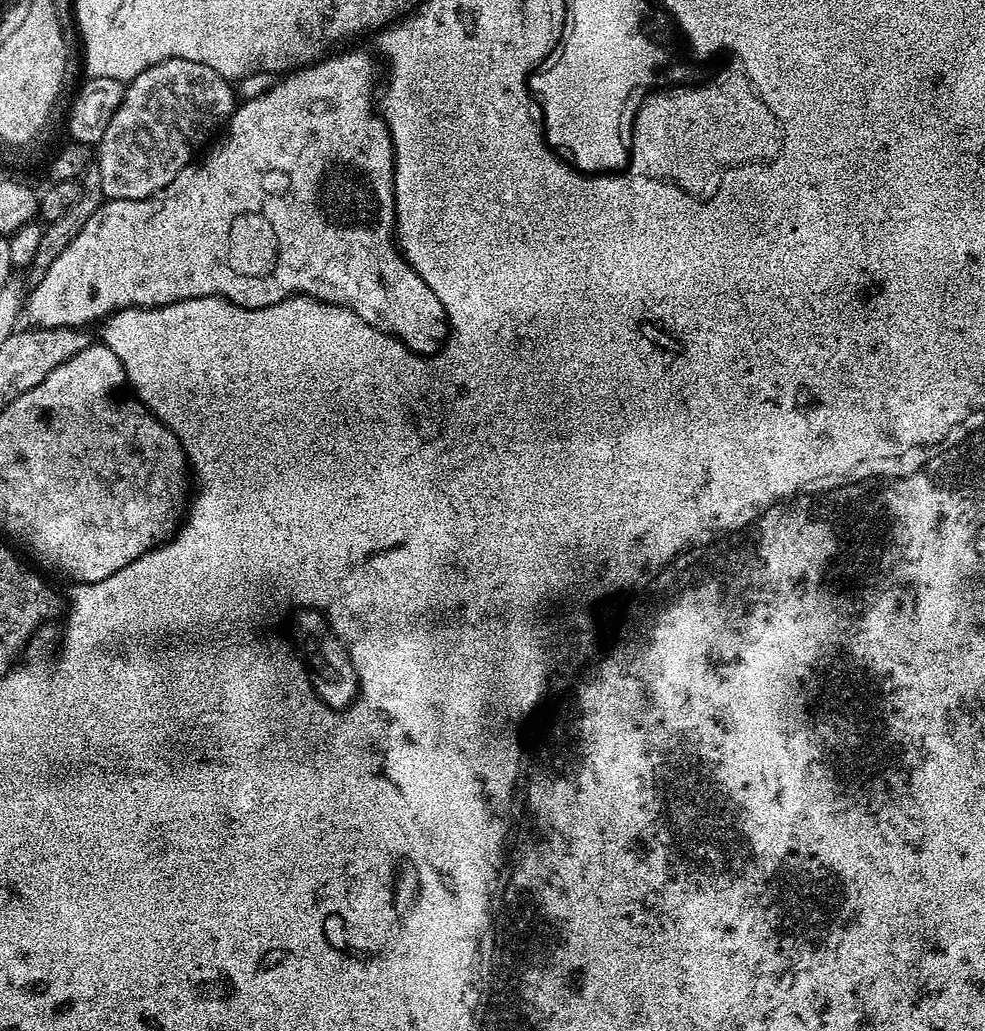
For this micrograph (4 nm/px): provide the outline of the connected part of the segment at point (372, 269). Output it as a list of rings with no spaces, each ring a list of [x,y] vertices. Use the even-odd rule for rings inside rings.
[[[340,52],[340,53],[338,53],[338,54],[337,54],[337,56],[332,56],[332,55],[333,55],[333,54],[328,54],[328,55],[325,55],[325,56],[324,56],[324,57],[323,57],[323,58],[320,58],[320,59],[317,59],[317,60],[316,60],[316,61],[315,61],[315,62],[313,62],[313,63],[310,63],[310,64],[305,64],[305,65],[304,65],[304,67],[303,67],[303,68],[298,68],[298,69],[295,69],[295,70],[293,70],[293,71],[291,71],[291,72],[289,72],[289,73],[287,73],[287,74],[284,74],[284,75],[281,75],[281,76],[280,76],[280,77],[279,77],[279,79],[277,79],[277,80],[280,80],[280,81],[278,81],[278,82],[277,82],[277,84],[276,84],[276,85],[274,85],[274,86],[273,86],[273,88],[269,88],[269,86],[268,86],[268,87],[265,87],[265,88],[264,88],[264,89],[263,89],[263,92],[261,92],[261,93],[260,93],[260,94],[258,94],[258,95],[257,95],[257,96],[250,96],[250,97],[247,97],[247,99],[245,99],[245,100],[244,100],[244,101],[243,101],[243,102],[240,102],[240,103],[237,103],[237,105],[236,105],[236,107],[235,107],[235,109],[234,109],[234,111],[233,111],[233,113],[232,113],[232,115],[231,115],[231,116],[229,116],[229,117],[228,117],[228,119],[227,119],[227,121],[226,121],[226,127],[225,127],[225,128],[224,128],[224,129],[223,129],[223,132],[224,132],[224,131],[225,131],[225,132],[224,132],[224,137],[222,137],[222,138],[221,138],[221,140],[220,140],[220,141],[218,141],[218,140],[219,140],[219,139],[217,139],[217,140],[216,140],[216,141],[215,141],[215,143],[213,143],[213,144],[212,144],[212,145],[211,145],[211,147],[209,147],[209,148],[208,148],[208,149],[207,149],[207,152],[208,152],[208,151],[209,151],[209,152],[208,152],[208,157],[206,157],[206,158],[205,158],[205,160],[203,160],[203,158],[200,158],[200,159],[197,159],[197,160],[196,160],[196,161],[195,161],[195,162],[193,162],[193,163],[191,163],[191,164],[187,164],[187,165],[186,165],[186,166],[185,166],[185,167],[184,167],[184,169],[182,169],[182,171],[180,171],[180,172],[179,172],[179,174],[177,174],[177,175],[176,175],[176,177],[174,177],[174,178],[173,178],[173,180],[172,180],[172,181],[170,181],[170,183],[168,183],[168,185],[167,185],[167,186],[165,186],[165,187],[164,187],[164,188],[163,188],[163,189],[162,189],[162,190],[158,190],[158,191],[157,191],[157,192],[156,192],[156,193],[155,193],[155,194],[153,194],[153,196],[147,196],[147,197],[146,197],[146,198],[142,198],[142,199],[141,199],[141,200],[109,200],[109,199],[105,199],[105,200],[104,200],[104,201],[103,201],[103,203],[104,203],[104,205],[102,205],[102,206],[101,206],[101,208],[100,208],[100,209],[98,209],[98,210],[97,210],[97,212],[96,212],[96,213],[94,213],[94,214],[93,214],[93,216],[92,216],[92,217],[90,217],[90,218],[89,218],[89,220],[88,220],[88,221],[86,221],[86,222],[85,222],[85,224],[84,224],[84,225],[82,225],[82,226],[81,226],[81,228],[80,228],[80,233],[78,233],[78,234],[77,234],[77,236],[76,236],[76,237],[74,237],[74,238],[73,238],[73,240],[72,240],[72,241],[70,241],[70,242],[69,242],[69,244],[68,244],[68,245],[66,245],[66,246],[65,246],[65,248],[64,248],[64,249],[62,249],[62,250],[61,250],[61,252],[60,252],[60,253],[58,253],[58,254],[57,254],[57,256],[56,256],[56,257],[54,257],[54,258],[53,258],[53,260],[52,260],[52,265],[50,265],[50,266],[49,266],[49,268],[48,268],[48,269],[46,269],[46,270],[45,270],[45,272],[44,272],[44,277],[42,277],[42,278],[41,278],[41,280],[40,280],[40,281],[38,281],[38,282],[37,282],[37,284],[36,284],[36,289],[34,289],[34,290],[33,290],[33,292],[32,292],[32,289],[31,289],[31,291],[29,291],[29,292],[28,292],[28,293],[27,293],[27,296],[26,296],[26,320],[29,320],[29,321],[28,321],[28,322],[27,322],[27,323],[28,323],[28,324],[29,324],[29,325],[32,325],[32,326],[35,326],[35,327],[38,327],[38,328],[79,328],[79,327],[81,327],[81,326],[88,326],[88,323],[90,323],[90,322],[91,322],[91,320],[94,320],[94,322],[100,322],[100,321],[102,321],[102,320],[104,320],[104,318],[105,318],[105,317],[108,317],[108,316],[110,316],[110,315],[112,315],[112,313],[113,313],[113,312],[115,312],[115,311],[117,311],[117,310],[119,310],[119,309],[122,309],[122,308],[157,308],[157,307],[158,307],[158,306],[166,306],[166,305],[167,305],[167,304],[173,304],[173,303],[174,303],[174,302],[178,302],[178,301],[179,301],[179,300],[189,300],[189,299],[190,299],[190,298],[202,298],[202,297],[203,297],[203,296],[222,296],[222,297],[224,297],[224,299],[226,299],[226,300],[229,300],[229,301],[230,301],[230,302],[234,302],[234,303],[235,303],[235,304],[237,304],[237,305],[238,305],[238,306],[242,306],[242,307],[243,307],[243,308],[265,308],[265,307],[266,307],[266,306],[274,306],[274,305],[275,305],[275,304],[277,304],[277,302],[279,302],[279,300],[284,300],[284,299],[285,299],[285,298],[287,298],[287,296],[309,296],[309,297],[310,297],[310,298],[314,298],[314,299],[315,299],[315,300],[321,300],[321,301],[322,301],[322,302],[326,302],[326,303],[327,303],[327,304],[337,304],[337,305],[338,305],[338,306],[342,306],[342,307],[343,307],[343,308],[349,308],[349,309],[350,309],[350,310],[351,310],[351,311],[352,311],[352,312],[353,312],[353,313],[354,313],[354,314],[358,314],[358,318],[362,318],[362,322],[366,322],[366,323],[367,323],[367,324],[369,324],[369,325],[370,325],[370,326],[374,326],[374,327],[375,327],[375,328],[376,328],[376,329],[378,329],[378,331],[380,331],[380,332],[385,332],[385,334],[387,334],[387,335],[388,335],[388,336],[392,336],[392,337],[393,337],[393,338],[394,338],[394,339],[396,339],[396,340],[401,340],[401,342],[403,342],[403,344],[405,344],[405,346],[407,346],[407,348],[408,348],[408,349],[410,349],[410,350],[411,350],[411,352],[415,352],[415,353],[416,353],[416,355],[418,355],[418,356],[422,356],[422,357],[425,357],[425,358],[432,358],[432,355],[434,355],[434,354],[435,354],[435,352],[436,352],[436,351],[438,351],[438,350],[439,350],[439,348],[440,348],[440,347],[442,347],[442,346],[443,346],[443,344],[444,344],[444,339],[445,339],[445,340],[446,340],[446,341],[447,341],[447,340],[448,340],[448,339],[449,339],[449,336],[450,336],[450,329],[449,329],[449,327],[448,327],[448,319],[447,319],[447,318],[446,318],[446,314],[445,314],[445,313],[444,313],[444,311],[443,311],[443,310],[442,310],[442,302],[438,302],[438,294],[434,294],[434,290],[430,290],[430,286],[426,286],[426,282],[425,282],[425,281],[424,281],[424,280],[423,280],[423,279],[422,279],[422,278],[421,278],[421,277],[420,277],[420,275],[418,275],[418,274],[417,274],[417,272],[416,272],[416,270],[415,270],[415,268],[413,268],[413,267],[412,267],[412,265],[411,265],[411,264],[409,264],[409,263],[408,263],[408,259],[407,259],[407,258],[406,258],[406,257],[404,257],[404,253],[403,253],[403,252],[401,252],[401,251],[400,251],[400,249],[399,249],[399,247],[398,247],[398,241],[397,241],[397,239],[396,239],[396,199],[395,199],[395,198],[394,198],[394,158],[395,158],[395,157],[396,157],[396,155],[394,155],[394,154],[393,154],[393,153],[392,153],[392,139],[391,139],[391,138],[390,138],[390,136],[389,136],[389,134],[388,134],[388,127],[387,127],[387,126],[386,126],[386,125],[384,125],[384,121],[383,121],[383,119],[381,119],[381,117],[380,117],[380,116],[379,116],[379,115],[378,115],[378,108],[377,108],[377,105],[376,105],[376,104],[375,104],[375,103],[374,103],[374,96],[373,96],[373,100],[372,100],[372,91],[374,91],[374,90],[375,90],[375,88],[376,88],[376,64],[375,64],[375,62],[374,62],[374,61],[372,61],[372,56],[371,56],[371,54],[370,54],[370,53],[368,53],[368,52]]]

